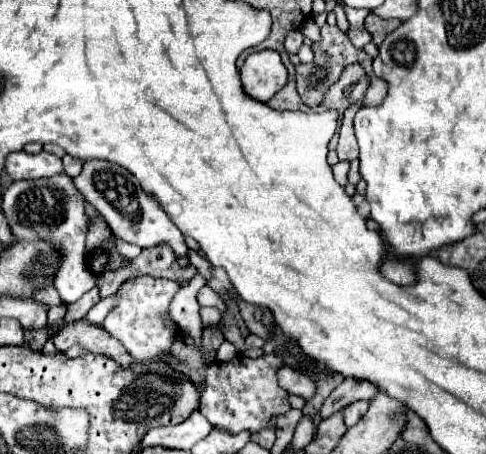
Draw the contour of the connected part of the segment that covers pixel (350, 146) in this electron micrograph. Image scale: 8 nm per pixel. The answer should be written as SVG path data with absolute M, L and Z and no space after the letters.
M358 103L350 104L348 110L344 112L344 120L342 120L342 126L340 126L340 142L338 142L338 158L340 160L356 160L358 158L358 144L356 144L356 138L354 138L354 114L358 112L360 105Z

